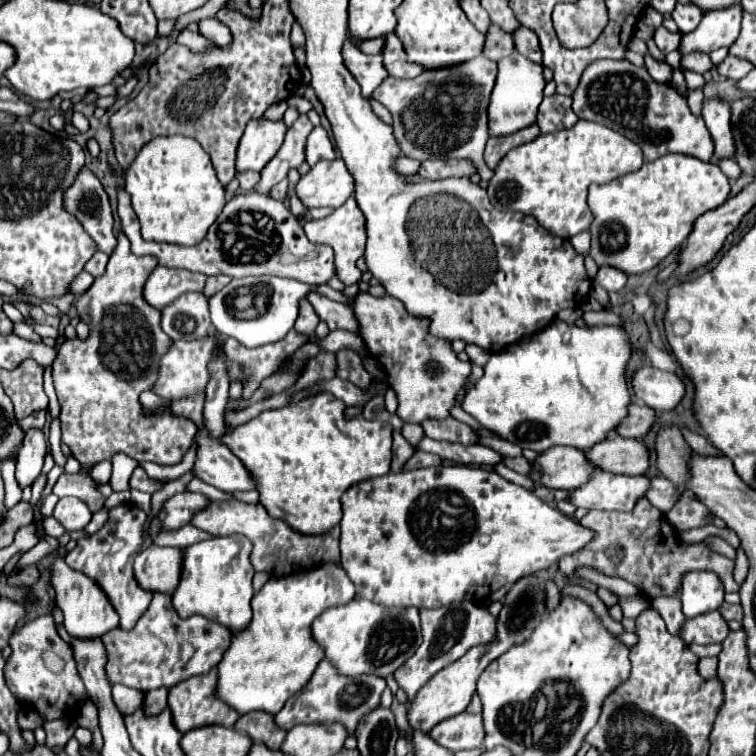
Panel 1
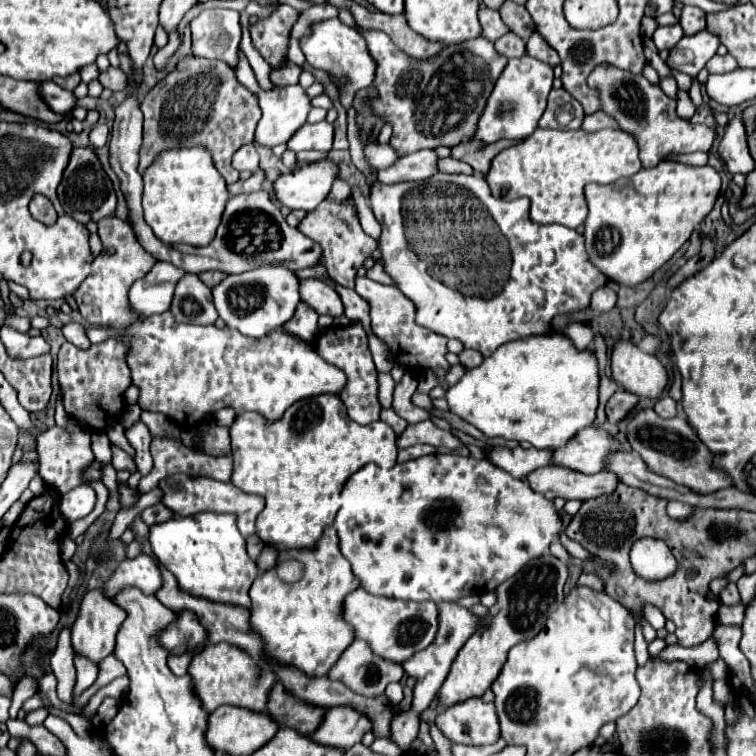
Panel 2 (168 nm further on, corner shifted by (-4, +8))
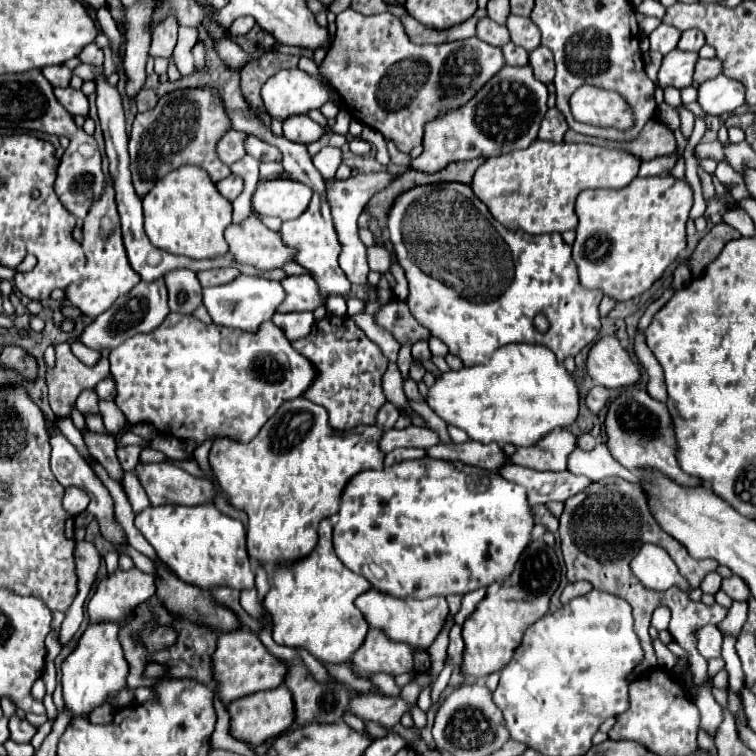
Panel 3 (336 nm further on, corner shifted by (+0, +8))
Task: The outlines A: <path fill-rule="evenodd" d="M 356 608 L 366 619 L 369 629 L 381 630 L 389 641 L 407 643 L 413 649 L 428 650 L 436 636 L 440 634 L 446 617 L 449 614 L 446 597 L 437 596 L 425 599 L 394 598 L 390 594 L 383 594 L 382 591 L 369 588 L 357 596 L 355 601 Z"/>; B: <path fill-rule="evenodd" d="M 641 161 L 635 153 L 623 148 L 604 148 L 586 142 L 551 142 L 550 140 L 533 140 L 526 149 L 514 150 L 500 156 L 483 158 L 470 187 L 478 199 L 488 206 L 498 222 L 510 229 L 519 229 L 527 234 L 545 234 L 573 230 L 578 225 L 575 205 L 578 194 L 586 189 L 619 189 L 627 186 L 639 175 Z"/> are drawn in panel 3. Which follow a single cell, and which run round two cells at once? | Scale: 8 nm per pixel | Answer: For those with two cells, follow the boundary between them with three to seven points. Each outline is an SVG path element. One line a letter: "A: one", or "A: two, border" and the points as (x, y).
A: one
B: one

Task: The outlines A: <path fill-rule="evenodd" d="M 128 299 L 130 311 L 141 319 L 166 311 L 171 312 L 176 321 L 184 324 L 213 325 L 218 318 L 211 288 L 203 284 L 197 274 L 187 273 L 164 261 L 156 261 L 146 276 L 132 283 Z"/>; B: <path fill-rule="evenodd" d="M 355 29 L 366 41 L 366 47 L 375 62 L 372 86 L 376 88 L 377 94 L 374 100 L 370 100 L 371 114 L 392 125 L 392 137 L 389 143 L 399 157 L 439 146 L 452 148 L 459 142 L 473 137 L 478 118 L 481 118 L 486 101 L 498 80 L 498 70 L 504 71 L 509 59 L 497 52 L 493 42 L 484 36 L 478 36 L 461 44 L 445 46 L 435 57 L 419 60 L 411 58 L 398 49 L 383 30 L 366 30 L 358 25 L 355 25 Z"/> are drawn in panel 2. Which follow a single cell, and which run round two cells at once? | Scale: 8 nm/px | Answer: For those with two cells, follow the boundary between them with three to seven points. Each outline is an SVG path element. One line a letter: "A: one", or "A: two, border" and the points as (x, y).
A: two, border (187, 273), (175, 284), (169, 310)
B: one

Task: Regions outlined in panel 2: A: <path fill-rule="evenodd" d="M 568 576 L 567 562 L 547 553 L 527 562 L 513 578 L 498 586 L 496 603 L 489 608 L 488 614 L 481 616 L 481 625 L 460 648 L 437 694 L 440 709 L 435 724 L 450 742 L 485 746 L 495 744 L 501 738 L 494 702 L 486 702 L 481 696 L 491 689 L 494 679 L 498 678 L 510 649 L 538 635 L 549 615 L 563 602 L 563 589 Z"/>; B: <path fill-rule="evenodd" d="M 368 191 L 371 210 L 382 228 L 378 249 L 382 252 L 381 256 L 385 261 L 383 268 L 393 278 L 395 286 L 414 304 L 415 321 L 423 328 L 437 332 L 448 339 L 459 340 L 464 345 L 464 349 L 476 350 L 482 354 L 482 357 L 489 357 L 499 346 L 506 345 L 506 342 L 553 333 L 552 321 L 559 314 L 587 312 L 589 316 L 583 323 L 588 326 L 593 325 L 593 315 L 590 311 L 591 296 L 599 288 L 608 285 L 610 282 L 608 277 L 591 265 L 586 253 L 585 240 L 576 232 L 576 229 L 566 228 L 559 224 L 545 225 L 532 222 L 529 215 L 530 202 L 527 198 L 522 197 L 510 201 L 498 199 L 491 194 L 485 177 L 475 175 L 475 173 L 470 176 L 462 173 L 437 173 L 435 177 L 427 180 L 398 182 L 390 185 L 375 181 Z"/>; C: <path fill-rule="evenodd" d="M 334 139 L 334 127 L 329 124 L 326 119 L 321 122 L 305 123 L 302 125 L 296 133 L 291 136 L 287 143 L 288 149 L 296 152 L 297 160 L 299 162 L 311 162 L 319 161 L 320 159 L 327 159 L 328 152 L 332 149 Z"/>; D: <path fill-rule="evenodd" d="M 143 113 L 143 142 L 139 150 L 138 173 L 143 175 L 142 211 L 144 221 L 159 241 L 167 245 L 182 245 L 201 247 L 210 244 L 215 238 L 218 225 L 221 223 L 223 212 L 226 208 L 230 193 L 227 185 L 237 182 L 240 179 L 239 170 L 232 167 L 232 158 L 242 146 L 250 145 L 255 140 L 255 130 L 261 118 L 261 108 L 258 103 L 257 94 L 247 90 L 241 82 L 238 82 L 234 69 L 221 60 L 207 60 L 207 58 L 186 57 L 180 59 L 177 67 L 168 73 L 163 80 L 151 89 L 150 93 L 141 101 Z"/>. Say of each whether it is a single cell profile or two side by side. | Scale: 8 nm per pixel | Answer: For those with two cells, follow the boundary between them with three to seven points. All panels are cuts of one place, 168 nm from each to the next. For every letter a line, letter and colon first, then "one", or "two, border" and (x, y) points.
A: two, border (480, 697), (472, 696), (456, 701), (451, 705), (440, 707)
B: one
C: two, border (327, 152), (317, 149), (301, 149), (296, 153)
D: two, border (143, 174), (163, 151), (201, 146), (211, 156), (215, 169), (223, 177), (226, 185)

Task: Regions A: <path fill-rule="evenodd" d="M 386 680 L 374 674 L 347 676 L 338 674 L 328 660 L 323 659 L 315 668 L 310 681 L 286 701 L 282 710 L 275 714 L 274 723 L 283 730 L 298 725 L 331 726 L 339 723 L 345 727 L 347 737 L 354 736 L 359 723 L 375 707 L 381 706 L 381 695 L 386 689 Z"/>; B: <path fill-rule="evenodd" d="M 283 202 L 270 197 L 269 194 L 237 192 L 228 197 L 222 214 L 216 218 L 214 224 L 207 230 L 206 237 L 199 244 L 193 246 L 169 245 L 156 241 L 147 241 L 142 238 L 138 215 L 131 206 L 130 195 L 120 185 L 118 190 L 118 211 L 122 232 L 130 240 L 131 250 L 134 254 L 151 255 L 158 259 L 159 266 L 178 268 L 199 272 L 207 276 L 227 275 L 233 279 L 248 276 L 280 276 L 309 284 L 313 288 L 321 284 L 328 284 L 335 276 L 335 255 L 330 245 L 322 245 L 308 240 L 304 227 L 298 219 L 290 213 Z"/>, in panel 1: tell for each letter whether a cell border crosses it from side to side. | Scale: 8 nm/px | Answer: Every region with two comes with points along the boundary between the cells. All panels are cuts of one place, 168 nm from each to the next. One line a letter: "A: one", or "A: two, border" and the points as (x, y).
A: one
B: one

